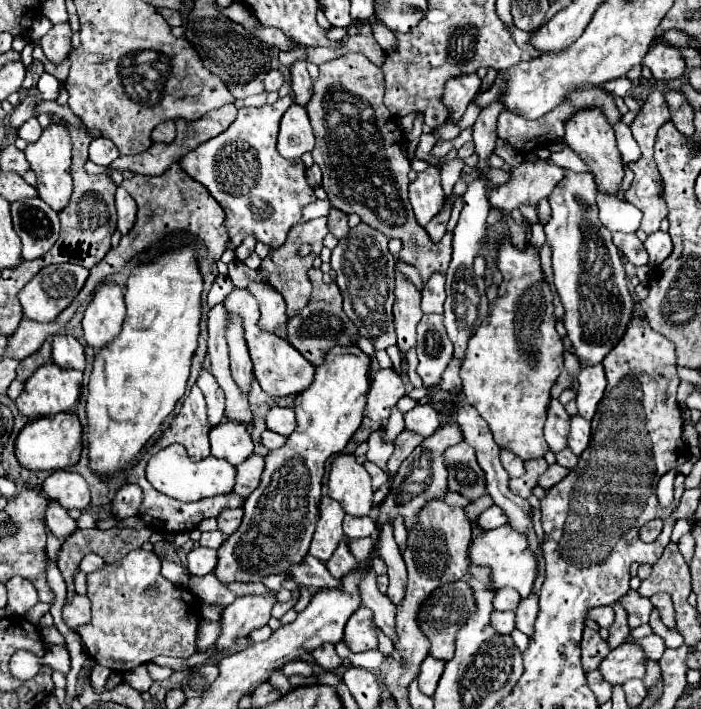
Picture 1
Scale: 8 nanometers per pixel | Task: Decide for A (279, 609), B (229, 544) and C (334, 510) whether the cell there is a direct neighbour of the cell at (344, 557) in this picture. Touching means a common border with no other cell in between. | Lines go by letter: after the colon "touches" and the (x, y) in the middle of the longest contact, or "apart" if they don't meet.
A: apart
B: touches (330, 572)
C: touches (334, 551)

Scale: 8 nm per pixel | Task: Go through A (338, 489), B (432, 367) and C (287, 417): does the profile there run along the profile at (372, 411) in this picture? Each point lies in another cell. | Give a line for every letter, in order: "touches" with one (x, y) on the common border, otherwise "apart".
A: apart
B: apart
C: apart

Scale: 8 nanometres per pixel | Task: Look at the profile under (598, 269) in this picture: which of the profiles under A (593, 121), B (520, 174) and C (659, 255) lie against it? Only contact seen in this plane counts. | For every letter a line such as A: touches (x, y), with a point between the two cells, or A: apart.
A: touches (594, 181)
B: touches (557, 184)
C: apart

